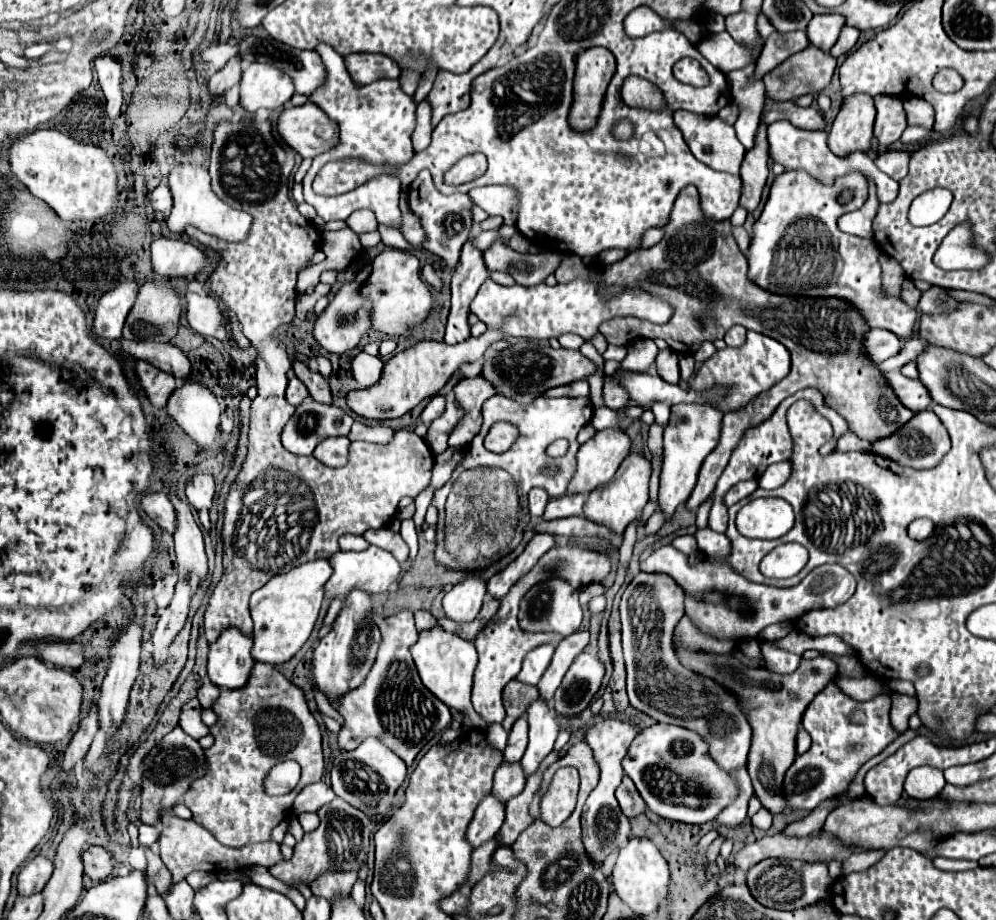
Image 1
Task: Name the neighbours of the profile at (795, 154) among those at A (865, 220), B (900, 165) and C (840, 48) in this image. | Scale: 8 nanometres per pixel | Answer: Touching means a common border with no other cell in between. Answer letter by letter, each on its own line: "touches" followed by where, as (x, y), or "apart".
A: touches (875, 190)
B: touches (884, 172)
C: apart

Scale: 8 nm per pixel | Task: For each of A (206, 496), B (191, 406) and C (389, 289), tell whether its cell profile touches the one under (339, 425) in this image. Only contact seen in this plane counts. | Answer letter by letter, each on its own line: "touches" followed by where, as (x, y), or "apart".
A: apart
B: apart
C: apart

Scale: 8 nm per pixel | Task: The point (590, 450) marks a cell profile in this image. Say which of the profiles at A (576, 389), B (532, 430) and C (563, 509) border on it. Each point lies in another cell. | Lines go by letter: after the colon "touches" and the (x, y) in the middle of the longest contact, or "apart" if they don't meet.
A: apart
B: touches (574, 469)
C: touches (576, 493)

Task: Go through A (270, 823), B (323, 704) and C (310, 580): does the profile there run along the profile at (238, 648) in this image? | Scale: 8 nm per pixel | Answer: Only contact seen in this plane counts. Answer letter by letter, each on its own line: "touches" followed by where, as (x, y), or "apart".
A: touches (246, 681)
B: apart
C: touches (251, 650)

